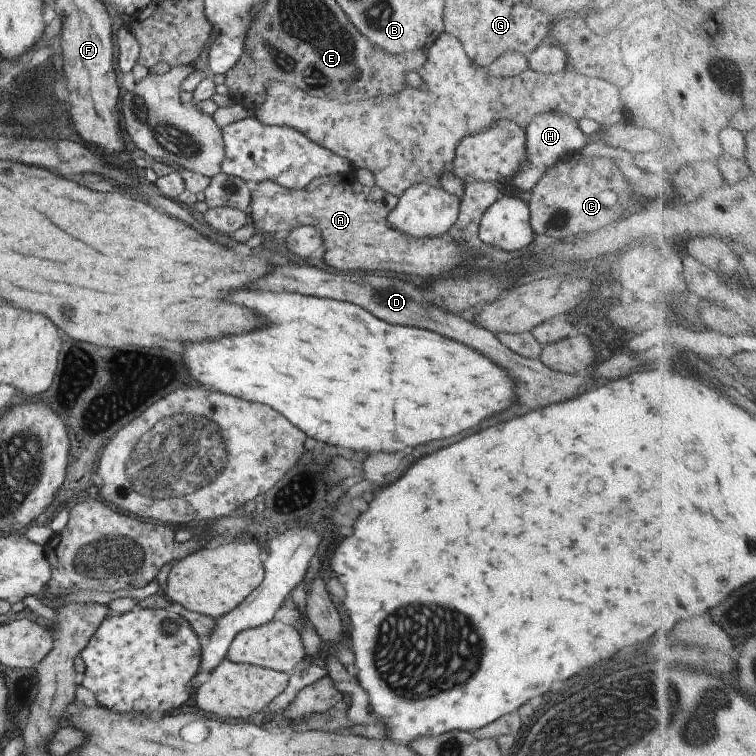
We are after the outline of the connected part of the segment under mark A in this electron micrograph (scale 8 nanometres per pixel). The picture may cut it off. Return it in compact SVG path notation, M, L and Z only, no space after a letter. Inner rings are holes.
M345 171L344 173L340 174L330 174L325 175L316 179L311 180L309 184L306 187L301 188L301 190L289 190L283 187L279 187L278 184L271 183L269 181L261 181L257 184L257 188L255 190L250 192L250 206L249 206L249 212L251 215L251 222L250 224L255 228L256 232L259 232L261 234L265 235L271 235L271 234L287 234L290 230L296 229L297 227L302 226L314 226L315 230L318 231L321 242L323 244L324 252L323 252L323 262L326 264L329 268L335 268L335 270L339 270L339 272L343 273L349 273L349 272L361 272L363 274L368 274L368 272L393 272L393 274L407 274L407 276L419 276L419 278L437 278L441 275L449 275L451 274L450 270L459 266L465 266L467 268L471 267L471 265L466 264L465 262L468 260L471 262L475 262L475 260L478 258L476 257L474 260L472 260L470 257L464 255L464 252L462 251L463 248L465 248L465 244L463 243L457 243L456 241L451 241L450 237L447 236L447 232L445 234L440 235L439 237L433 237L433 238L415 238L410 237L407 235L403 235L400 232L394 231L392 228L389 228L386 223L386 216L388 215L388 212L396 205L396 196L393 196L392 194L389 194L388 192L385 192L384 190L381 190L378 186L373 187L364 187L363 185L357 183L354 172L353 171Z

